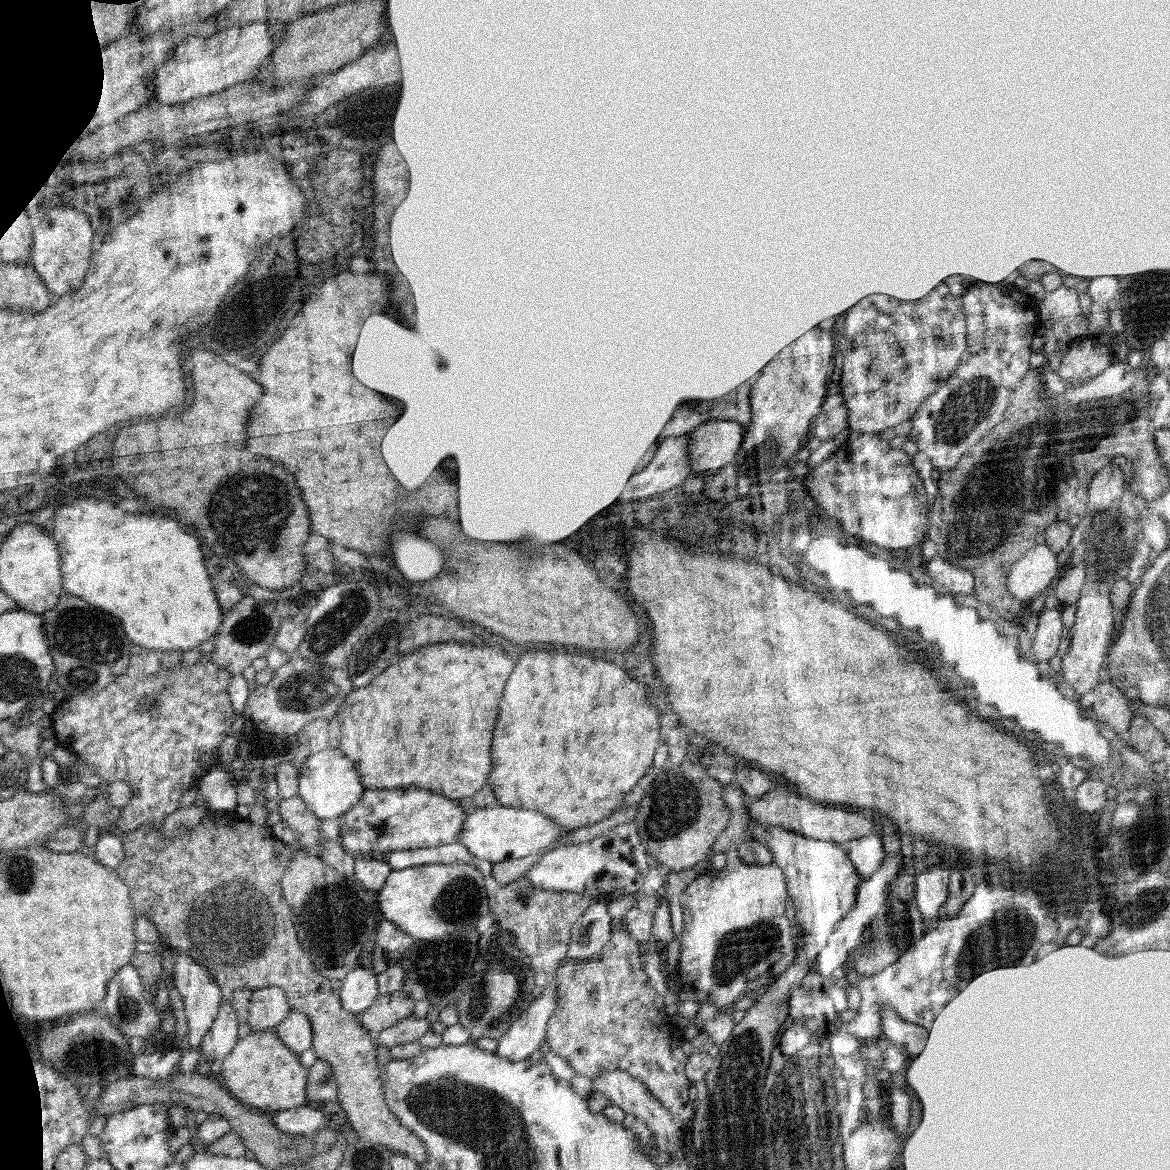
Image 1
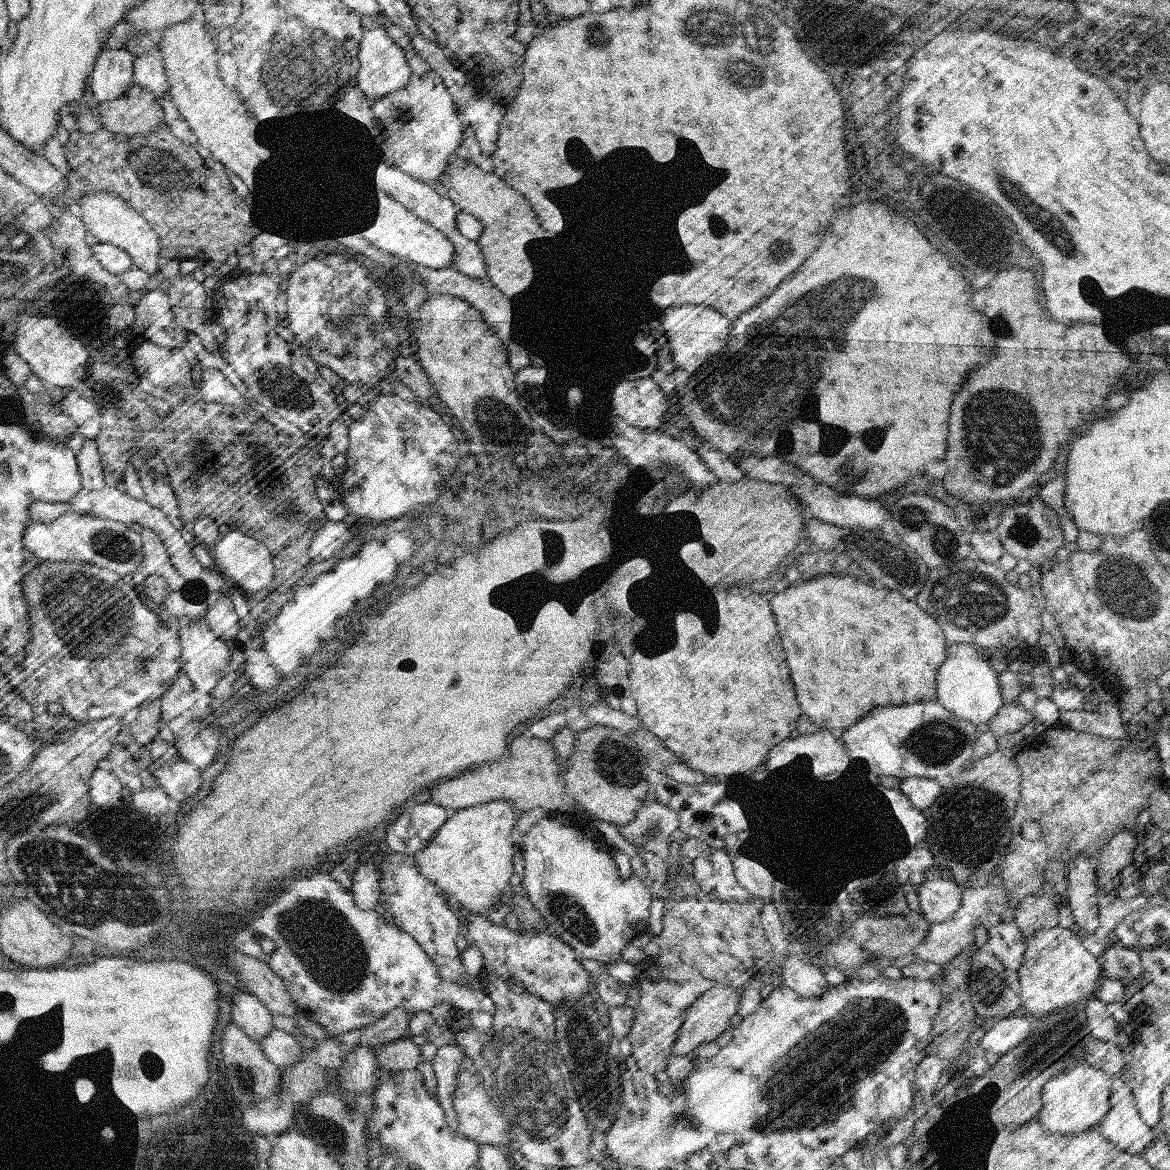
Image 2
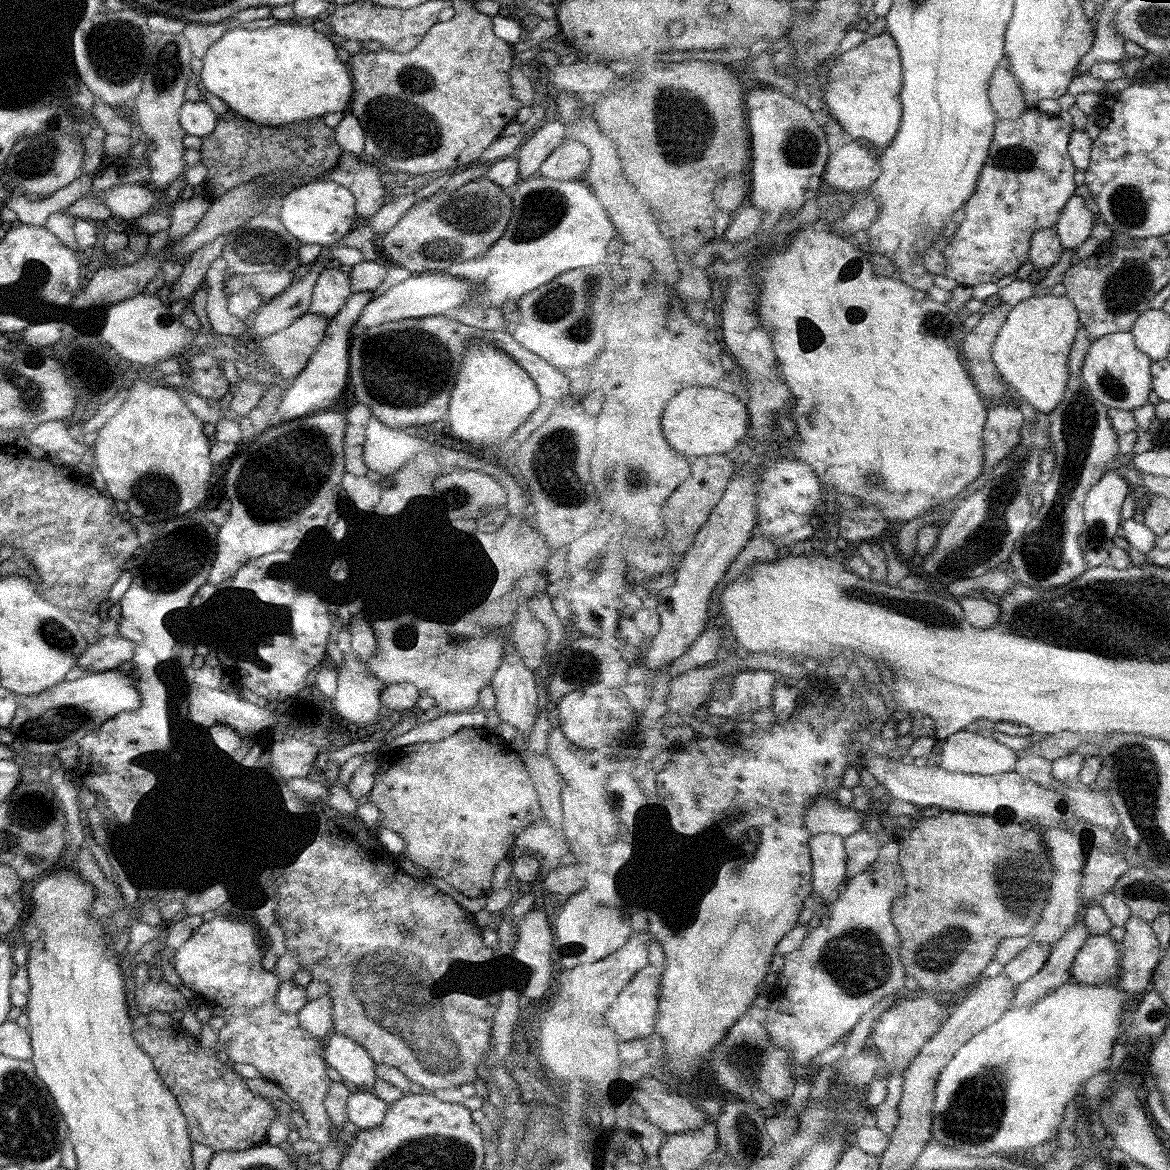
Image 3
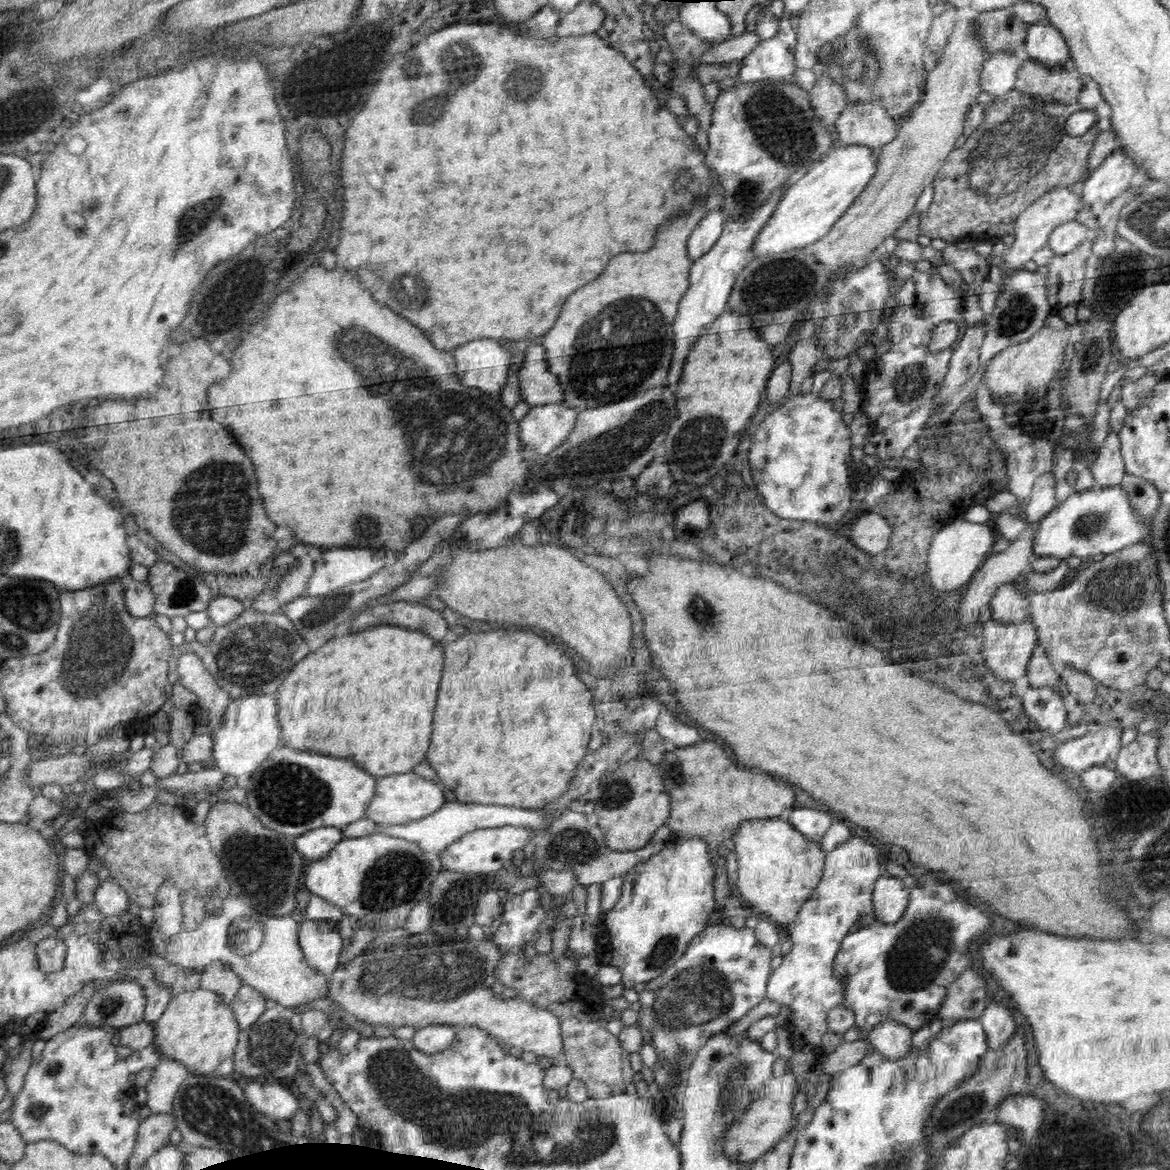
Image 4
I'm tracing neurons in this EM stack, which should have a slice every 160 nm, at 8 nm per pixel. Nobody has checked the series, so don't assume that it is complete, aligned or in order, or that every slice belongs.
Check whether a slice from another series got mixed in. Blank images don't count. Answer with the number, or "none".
3

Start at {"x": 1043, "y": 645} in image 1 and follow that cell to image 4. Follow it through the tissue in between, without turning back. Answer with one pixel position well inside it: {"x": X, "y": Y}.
{"x": 1007, "y": 607}

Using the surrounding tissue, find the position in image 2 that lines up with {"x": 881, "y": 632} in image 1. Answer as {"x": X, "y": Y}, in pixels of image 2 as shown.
{"x": 394, "y": 602}

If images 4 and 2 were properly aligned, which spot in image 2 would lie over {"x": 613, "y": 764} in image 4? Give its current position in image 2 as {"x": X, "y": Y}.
{"x": 618, "y": 740}

